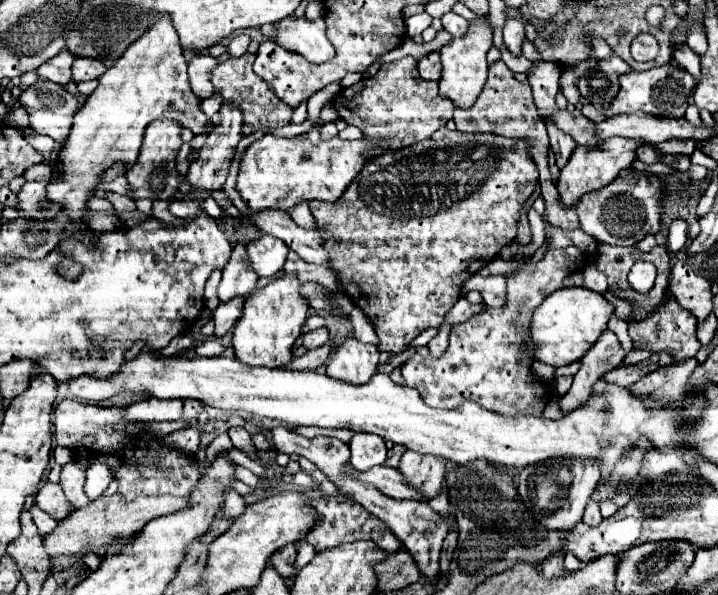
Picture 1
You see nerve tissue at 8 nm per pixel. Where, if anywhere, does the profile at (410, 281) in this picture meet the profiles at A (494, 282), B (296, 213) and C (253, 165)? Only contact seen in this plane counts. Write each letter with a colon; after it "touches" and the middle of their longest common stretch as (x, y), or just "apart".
A: touches (467, 280)
B: touches (312, 214)
C: touches (346, 187)

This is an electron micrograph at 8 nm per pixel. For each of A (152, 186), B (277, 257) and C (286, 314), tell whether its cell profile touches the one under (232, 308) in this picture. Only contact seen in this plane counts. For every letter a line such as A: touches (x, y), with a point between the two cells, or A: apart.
A: apart
B: apart
C: touches (240, 313)

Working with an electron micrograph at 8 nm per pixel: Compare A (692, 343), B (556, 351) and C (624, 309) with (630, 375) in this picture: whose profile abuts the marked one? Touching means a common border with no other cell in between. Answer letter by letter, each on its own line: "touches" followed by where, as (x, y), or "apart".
A: touches (666, 352)
B: apart
C: apart

